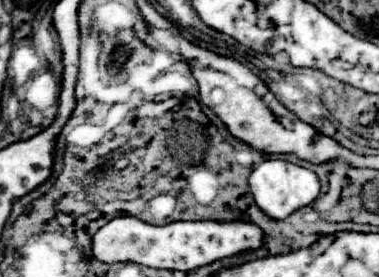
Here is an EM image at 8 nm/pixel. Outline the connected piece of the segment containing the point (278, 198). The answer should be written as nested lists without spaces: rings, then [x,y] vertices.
[[[264,160],[264,162],[260,162],[258,166],[254,166],[248,182],[250,182],[250,190],[252,190],[256,204],[274,220],[282,220],[288,214],[300,210],[302,206],[308,206],[320,194],[318,176],[308,168],[286,162],[286,160]]]

